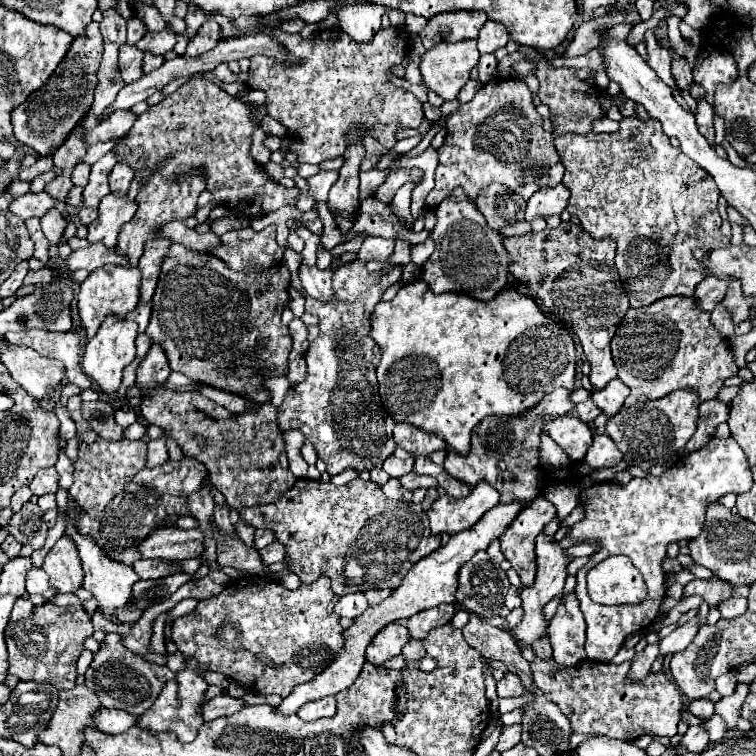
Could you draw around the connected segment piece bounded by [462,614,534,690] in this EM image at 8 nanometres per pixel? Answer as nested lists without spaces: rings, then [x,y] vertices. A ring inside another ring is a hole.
[[[470,614],[470,622],[462,628],[462,634],[464,634],[464,640],[472,648],[476,648],[482,656],[490,660],[500,660],[508,666],[508,670],[516,672],[522,678],[522,684],[526,686],[526,690],[534,686],[530,664],[524,660],[518,644],[508,632],[488,624],[486,620],[480,620],[480,616]]]

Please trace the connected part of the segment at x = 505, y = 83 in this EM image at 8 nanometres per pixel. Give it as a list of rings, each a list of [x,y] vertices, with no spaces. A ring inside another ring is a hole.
[[[492,78],[490,82],[482,84],[482,88],[474,94],[474,98],[458,108],[448,120],[446,120],[446,140],[444,146],[438,150],[438,168],[436,168],[436,186],[426,196],[424,206],[436,208],[446,196],[452,196],[456,188],[462,188],[468,196],[468,200],[476,200],[480,188],[486,188],[494,182],[508,186],[518,196],[528,200],[538,188],[554,188],[558,182],[562,182],[564,168],[562,160],[554,148],[554,136],[542,128],[542,116],[536,112],[536,106],[532,104],[532,94],[524,80],[514,78]]]

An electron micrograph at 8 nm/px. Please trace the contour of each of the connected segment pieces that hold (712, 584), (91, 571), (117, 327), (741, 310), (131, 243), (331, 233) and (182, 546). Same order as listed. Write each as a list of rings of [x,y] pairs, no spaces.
[[[716,576],[712,580],[694,578],[690,584],[684,586],[682,600],[688,598],[688,596],[694,596],[694,594],[702,596],[702,600],[712,608],[712,606],[718,606],[722,600],[726,600],[730,596],[748,596],[748,586],[732,586],[732,584],[718,580]]]
[[[60,488],[60,490],[56,492],[56,502],[58,502],[58,508],[64,510],[66,520],[68,520],[64,534],[70,536],[70,540],[74,540],[74,544],[76,544],[76,548],[78,548],[78,554],[80,554],[80,560],[82,560],[82,572],[84,572],[82,588],[86,588],[86,590],[90,590],[90,592],[94,594],[94,598],[98,600],[98,606],[104,610],[104,614],[106,614],[108,620],[110,620],[110,616],[112,616],[114,612],[118,612],[118,616],[116,616],[118,622],[136,622],[136,620],[142,616],[140,610],[134,610],[134,612],[122,612],[122,610],[120,610],[120,608],[124,608],[126,604],[130,604],[130,600],[132,600],[130,588],[132,588],[132,584],[138,580],[136,572],[134,572],[130,566],[126,566],[126,564],[116,564],[116,560],[110,560],[110,556],[106,556],[106,554],[102,552],[102,548],[98,548],[98,544],[94,544],[94,540],[90,540],[90,536],[82,536],[82,534],[78,532],[78,528],[74,528],[74,524],[70,524],[70,508],[74,508],[74,504],[70,504],[68,490],[62,490],[62,488]]]
[[[110,316],[110,320],[106,318],[106,322],[98,330],[98,334],[86,344],[84,358],[82,358],[82,370],[108,396],[116,394],[116,390],[118,390],[118,386],[122,382],[122,370],[136,358],[136,346],[134,346],[136,334],[138,334],[138,324],[136,322],[116,320],[116,318]]]
[[[738,280],[736,282],[730,282],[728,294],[724,298],[724,306],[732,314],[734,324],[740,324],[742,320],[748,318],[752,302],[754,302],[754,296],[750,296],[750,298],[748,296],[742,296],[742,286],[738,284]]]
[[[154,172],[152,180],[148,184],[144,184],[136,196],[136,204],[138,204],[138,210],[134,214],[134,218],[122,226],[122,232],[118,236],[118,248],[116,252],[120,256],[126,256],[130,266],[136,268],[138,264],[138,258],[142,256],[144,252],[144,244],[148,240],[156,240],[158,238],[158,232],[160,228],[166,224],[166,222],[176,222],[176,220],[188,220],[196,214],[196,200],[198,200],[198,194],[206,188],[206,180],[202,176],[190,176],[182,182],[166,182],[164,178],[160,178],[158,172]]]
[[[320,202],[316,208],[318,208],[320,218],[322,218],[322,222],[324,222],[324,232],[322,232],[322,236],[320,236],[320,246],[326,248],[326,250],[332,250],[336,244],[340,244],[342,234],[336,232],[336,228],[334,228],[336,224],[334,224],[334,220],[332,220],[332,214],[330,214],[328,208],[326,208],[326,203]]]
[[[156,528],[146,540],[140,540],[138,552],[140,558],[168,558],[168,560],[184,560],[196,558],[204,550],[202,532],[198,528]]]

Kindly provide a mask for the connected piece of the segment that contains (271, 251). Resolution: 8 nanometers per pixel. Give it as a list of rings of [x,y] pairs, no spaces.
[[[276,226],[256,232],[252,228],[232,230],[220,236],[220,246],[210,252],[222,258],[232,270],[250,270],[250,268],[272,268],[272,264],[282,262],[282,248],[276,244]]]

